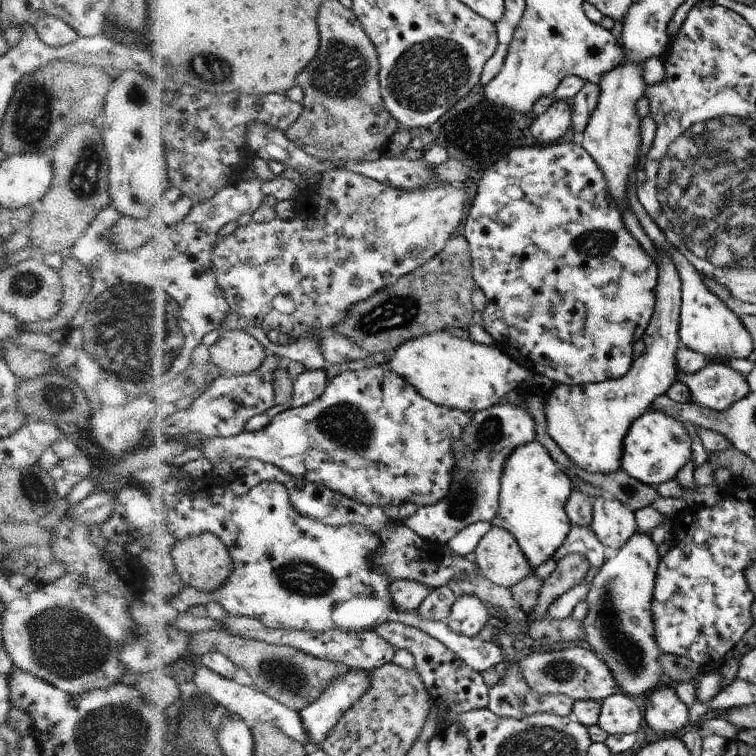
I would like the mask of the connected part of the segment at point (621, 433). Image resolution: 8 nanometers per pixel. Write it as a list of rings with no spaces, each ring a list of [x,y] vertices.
[[[660,248],[658,260],[655,261],[658,267],[657,304],[656,312],[653,313],[652,324],[645,330],[642,337],[646,349],[644,353],[633,362],[632,368],[625,377],[618,380],[609,380],[601,383],[590,383],[589,385],[553,384],[544,394],[548,393],[549,398],[545,406],[545,416],[548,435],[556,442],[562,452],[570,458],[574,464],[588,472],[596,474],[614,474],[621,469],[622,454],[625,448],[625,437],[629,432],[632,422],[640,418],[653,406],[658,395],[664,394],[674,378],[676,378],[676,364],[674,354],[678,348],[678,326],[681,326],[680,314],[680,275],[677,267],[674,266],[672,258]]]

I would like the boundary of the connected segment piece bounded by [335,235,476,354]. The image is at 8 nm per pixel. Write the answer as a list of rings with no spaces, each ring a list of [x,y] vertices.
[[[464,235],[451,236],[448,244],[424,266],[405,274],[394,286],[388,286],[354,306],[348,318],[340,322],[335,330],[360,344],[368,353],[398,350],[406,341],[434,330],[446,328],[468,330],[472,326],[472,302],[470,290],[475,288],[470,276],[470,254]]]

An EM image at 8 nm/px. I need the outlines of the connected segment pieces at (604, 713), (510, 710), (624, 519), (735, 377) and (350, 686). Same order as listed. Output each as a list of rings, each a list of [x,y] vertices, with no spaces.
[[[618,692],[612,697],[601,701],[601,711],[598,726],[609,735],[637,733],[642,724],[642,714],[634,700],[626,693]]]
[[[514,664],[506,671],[501,671],[501,679],[489,688],[488,709],[498,716],[506,718],[524,718],[534,713],[556,713],[568,716],[573,705],[572,698],[565,694],[538,694],[529,686],[528,680]]]
[[[606,492],[592,501],[591,528],[598,540],[612,550],[621,549],[636,532],[634,514],[629,508],[624,508],[624,503]]]
[[[712,360],[694,373],[679,369],[678,380],[688,386],[694,403],[716,412],[729,410],[734,402],[750,394],[744,376],[728,368],[727,362],[723,360]]]
[[[350,670],[328,686],[324,696],[305,708],[302,722],[310,732],[313,747],[322,747],[340,724],[344,714],[372,688],[372,671]]]

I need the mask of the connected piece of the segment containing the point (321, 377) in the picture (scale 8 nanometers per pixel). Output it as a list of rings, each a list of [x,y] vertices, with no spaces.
[[[308,370],[295,382],[294,398],[292,408],[308,406],[322,398],[326,392],[330,375],[324,370]]]

